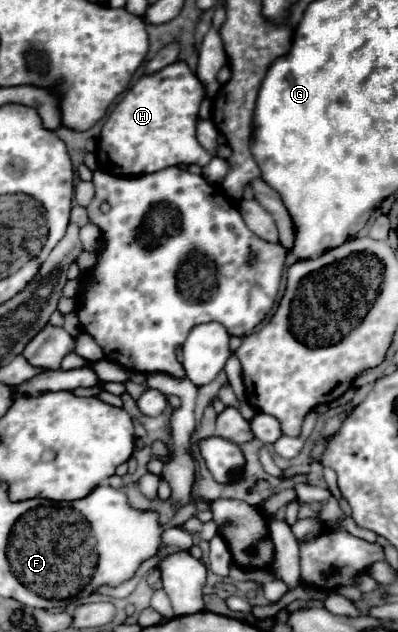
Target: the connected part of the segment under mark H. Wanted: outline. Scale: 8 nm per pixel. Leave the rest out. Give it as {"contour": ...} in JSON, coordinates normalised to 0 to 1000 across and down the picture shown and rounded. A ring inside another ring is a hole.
{"contour":[[[462,98],[357,120],[266,190],[241,234],[246,266],[296,278],[352,278],[447,259],[518,263],[533,244],[492,222],[497,171],[513,155],[508,130]]]}

